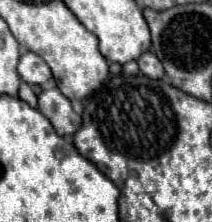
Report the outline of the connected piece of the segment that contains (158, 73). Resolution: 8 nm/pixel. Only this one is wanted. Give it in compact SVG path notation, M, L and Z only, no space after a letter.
M145 51L145 53L137 59L137 63L139 63L139 69L141 69L143 75L147 75L147 77L151 77L151 79L165 79L163 65L161 65L161 61L153 55L153 51Z

